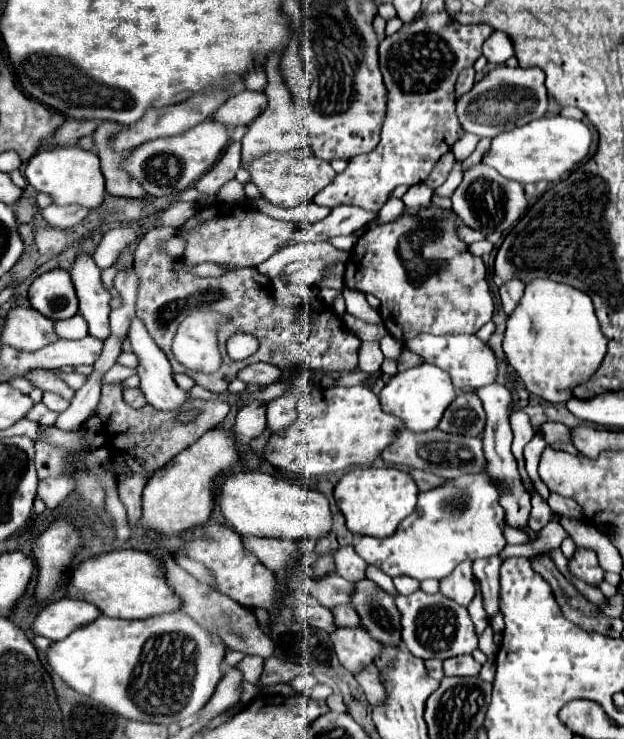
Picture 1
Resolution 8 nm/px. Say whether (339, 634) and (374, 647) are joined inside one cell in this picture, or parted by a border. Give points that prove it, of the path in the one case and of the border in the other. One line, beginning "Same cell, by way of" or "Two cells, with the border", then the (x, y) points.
Same cell, by way of (361, 649)

